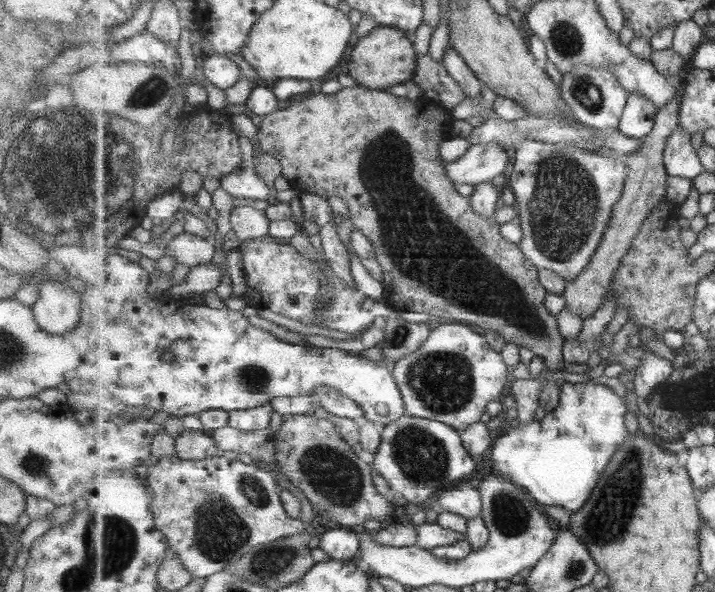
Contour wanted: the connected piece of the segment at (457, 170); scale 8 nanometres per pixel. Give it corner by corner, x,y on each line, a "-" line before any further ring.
498,142
488,145
472,144
471,148
455,162
446,164
447,177
455,184
477,186
491,183
491,180
505,172
509,156

